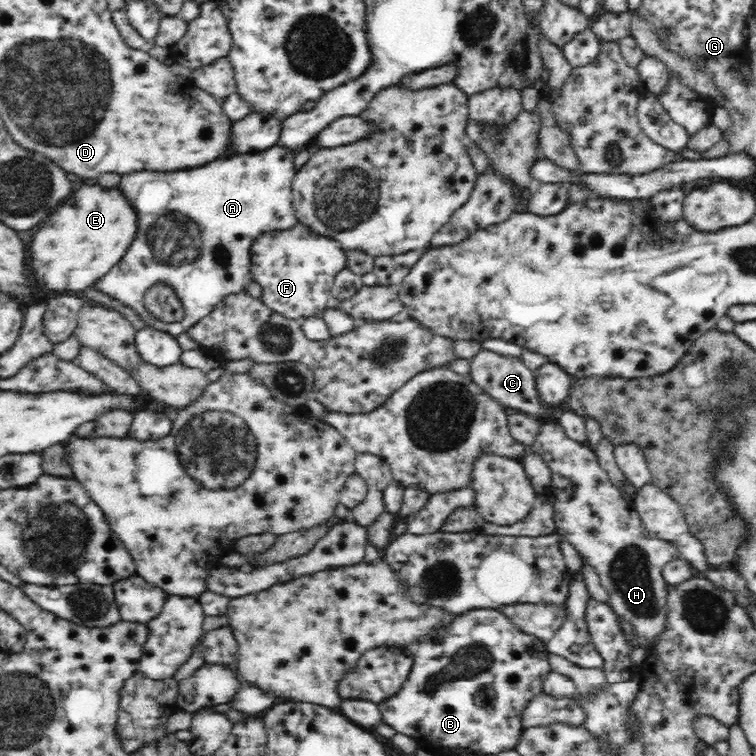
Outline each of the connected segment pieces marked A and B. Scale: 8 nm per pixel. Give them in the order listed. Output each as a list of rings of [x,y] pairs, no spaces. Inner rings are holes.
[[[276,145],[260,153],[215,158],[212,159],[212,162],[208,162],[208,164],[204,164],[204,166],[198,166],[198,168],[186,168],[186,170],[176,170],[176,172],[140,170],[140,172],[136,171],[121,175],[120,184],[118,184],[117,188],[120,188],[120,192],[124,194],[124,198],[130,202],[130,206],[134,208],[134,212],[136,212],[136,216],[138,216],[138,232],[136,232],[136,236],[134,236],[132,242],[128,245],[124,258],[122,258],[116,266],[112,266],[108,274],[104,274],[93,286],[96,287],[96,290],[98,290],[100,294],[107,294],[112,299],[118,300],[118,302],[121,302],[124,306],[128,306],[140,314],[146,326],[164,331],[174,337],[187,332],[187,328],[190,325],[193,325],[203,316],[210,314],[212,309],[218,305],[224,297],[227,297],[229,294],[242,293],[247,290],[248,284],[253,282],[251,273],[252,245],[254,245],[264,233],[274,232],[276,230],[288,230],[299,223],[299,218],[295,215],[294,205],[291,199],[292,179],[297,171],[293,163],[294,157],[295,152],[280,148]]]
[[[470,609],[468,614],[462,614],[435,637],[408,646],[407,649],[414,655],[414,662],[402,690],[378,704],[383,710],[384,723],[398,733],[414,738],[423,750],[424,744],[441,746],[441,751],[468,747],[495,755],[514,750],[526,729],[522,714],[532,698],[543,693],[544,680],[553,671],[547,642],[520,631],[498,610]]]

